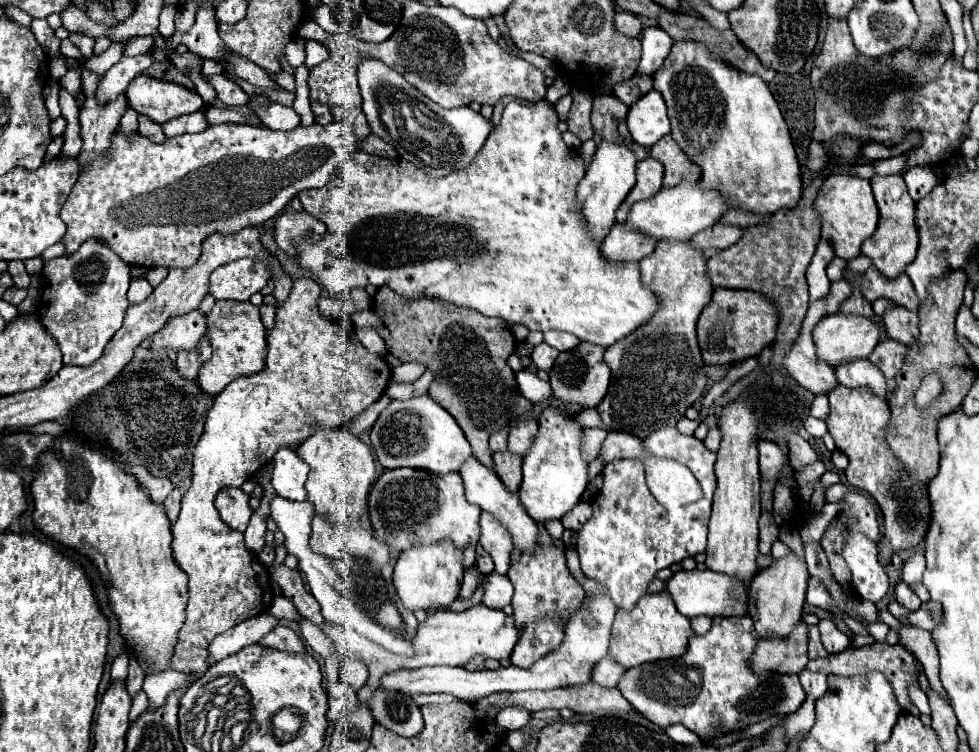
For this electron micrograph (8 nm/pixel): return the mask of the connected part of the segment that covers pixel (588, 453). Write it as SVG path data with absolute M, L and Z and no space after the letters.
M587 428L585 430L585 434L583 434L583 454L589 462L599 456L605 436L607 436L607 432L601 430L601 428Z

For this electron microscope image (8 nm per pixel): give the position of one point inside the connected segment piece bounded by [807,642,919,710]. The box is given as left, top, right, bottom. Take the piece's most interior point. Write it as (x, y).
(898, 666)

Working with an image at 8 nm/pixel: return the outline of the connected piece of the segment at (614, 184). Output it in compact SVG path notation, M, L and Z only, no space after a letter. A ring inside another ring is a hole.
M603 140L597 146L597 152L593 156L593 162L587 168L585 178L579 182L579 194L577 200L583 208L583 216L587 216L587 224L591 226L591 234L597 240L603 240L611 226L615 224L615 212L619 208L619 204L625 200L627 192L631 192L631 188L635 186L635 168L637 168L637 158L631 152L629 146L623 146L619 142L615 144L607 144L607 140Z

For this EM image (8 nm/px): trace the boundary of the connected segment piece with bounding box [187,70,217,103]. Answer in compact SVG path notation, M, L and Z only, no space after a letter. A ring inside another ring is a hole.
M191 70L191 72L187 72L187 76L193 80L193 84L195 84L195 88L197 88L197 92L203 101L205 103L215 102L217 100L215 88L213 88L209 82L201 80L199 74L201 74L201 70Z

